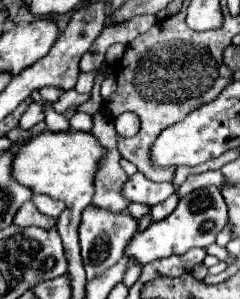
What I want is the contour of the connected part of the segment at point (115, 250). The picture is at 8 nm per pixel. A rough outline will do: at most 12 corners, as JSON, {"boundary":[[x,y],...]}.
{"boundary":[[96,206],[82,212],[88,280],[124,256],[138,220]]}

